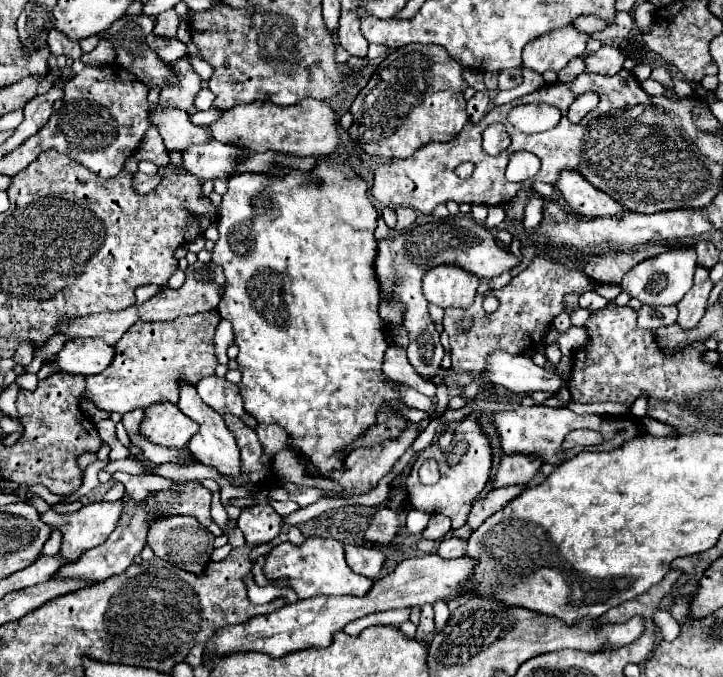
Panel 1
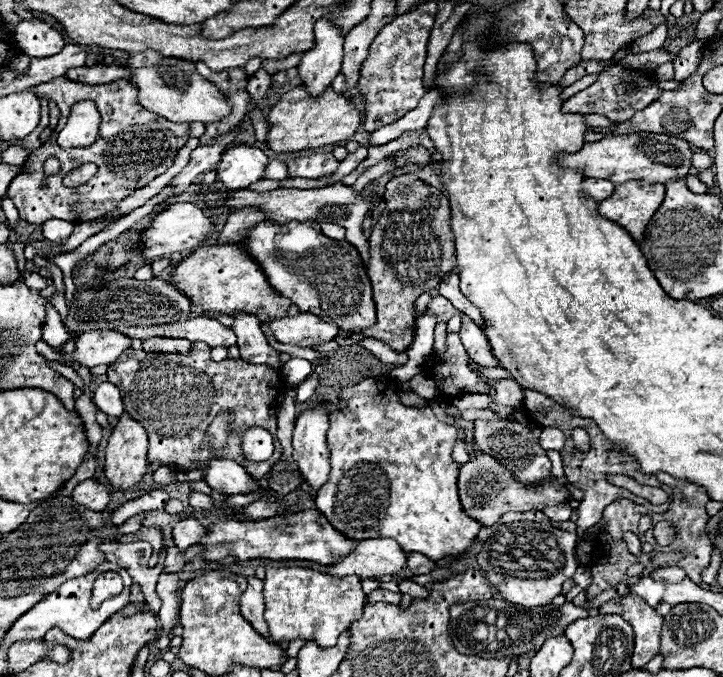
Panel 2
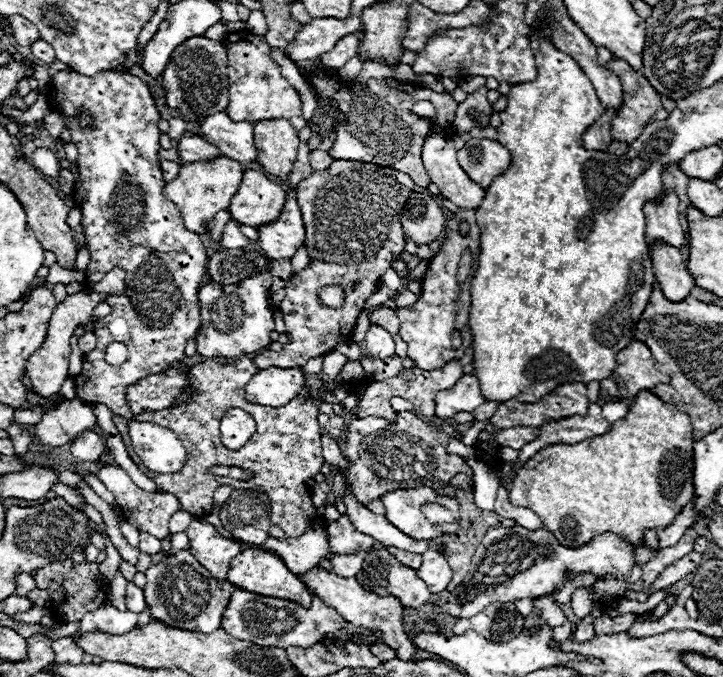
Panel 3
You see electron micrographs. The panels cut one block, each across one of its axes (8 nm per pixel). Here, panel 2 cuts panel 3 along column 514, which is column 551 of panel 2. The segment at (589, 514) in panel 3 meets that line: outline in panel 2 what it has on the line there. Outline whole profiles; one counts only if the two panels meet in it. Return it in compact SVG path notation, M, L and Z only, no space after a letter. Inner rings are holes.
M478 450L476 458L468 460L466 464L460 466L458 472L458 496L460 496L460 504L466 510L466 514L474 520L478 520L482 526L490 528L494 526L506 512L516 510L516 512L526 512L526 510L542 510L546 506L556 506L562 502L570 500L568 488L560 488L556 490L556 478L550 478L542 484L532 484L532 486L524 486L520 482L516 482L510 474L510 470L506 470L496 458L492 458L490 454Z

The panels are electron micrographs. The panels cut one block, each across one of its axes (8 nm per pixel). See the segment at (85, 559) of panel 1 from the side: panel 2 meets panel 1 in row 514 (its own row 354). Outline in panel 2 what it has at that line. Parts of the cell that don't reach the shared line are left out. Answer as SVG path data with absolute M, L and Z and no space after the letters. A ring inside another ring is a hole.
M194 342L194 348L190 354L156 354L156 352L144 352L144 350L132 350L128 348L126 352L120 354L120 358L108 366L108 382L116 384L122 392L122 402L126 414L130 414L132 420L140 422L150 438L150 448L148 448L148 460L162 460L164 466L170 468L186 468L196 462L200 470L205 472L205 465L208 458L213 456L209 451L200 450L200 442L210 426L210 422L220 414L220 412L232 412L232 430L231 437L228 439L226 449L220 453L220 457L236 460L243 466L256 480L262 480L270 468L280 460L282 456L282 446L276 440L276 420L270 416L270 404L276 396L280 396L286 390L286 382L280 374L276 374L268 366L256 366L244 360L236 358L226 358L222 362L214 362L210 358L210 346L204 342ZM252 426L260 426L274 436L274 454L266 462L250 462L244 458L241 453L239 436L242 432Z

